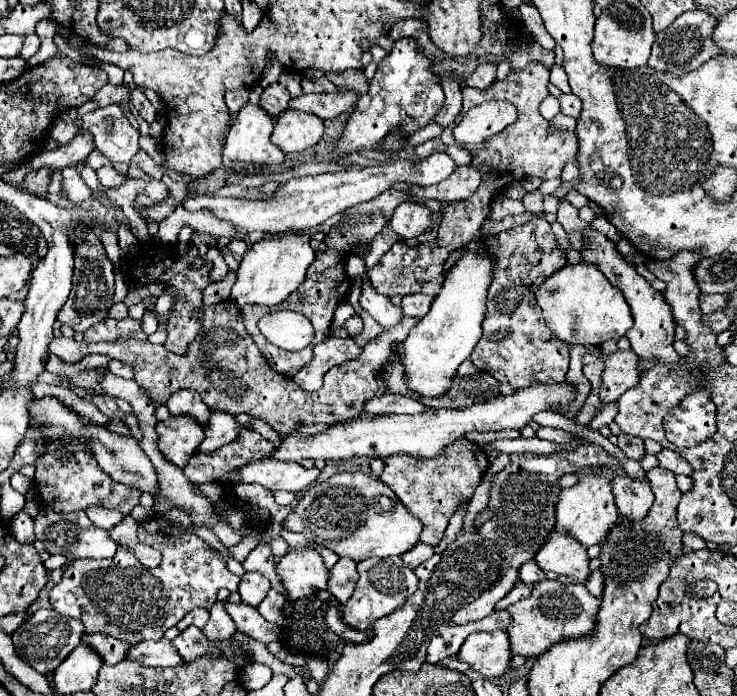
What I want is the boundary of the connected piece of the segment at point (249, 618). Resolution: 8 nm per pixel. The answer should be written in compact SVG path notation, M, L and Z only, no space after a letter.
M226 602L226 612L232 616L238 632L242 632L254 640L260 640L264 644L280 640L280 627L276 624L270 624L256 608L246 606L246 604Z

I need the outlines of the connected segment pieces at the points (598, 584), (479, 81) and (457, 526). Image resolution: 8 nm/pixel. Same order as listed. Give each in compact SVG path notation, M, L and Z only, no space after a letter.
M594 572L594 574L584 582L584 586L590 590L590 594L594 594L594 596L598 598L600 592L602 592L602 574L600 574L600 572Z
M484 62L484 64L480 64L480 66L476 68L476 72L466 80L466 86L470 86L470 88L480 88L480 90L488 88L488 86L494 82L494 78L496 78L496 68L498 68L498 64L494 64L494 62Z
M460 506L460 508L454 512L454 516L450 518L450 524L448 524L448 528L446 528L446 534L444 534L442 542L434 548L436 552L444 552L446 546L460 536L462 526L464 526L464 516L466 516L466 512L468 512L468 506Z

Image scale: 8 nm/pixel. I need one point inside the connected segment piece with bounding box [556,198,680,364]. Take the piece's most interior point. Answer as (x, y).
(652, 334)

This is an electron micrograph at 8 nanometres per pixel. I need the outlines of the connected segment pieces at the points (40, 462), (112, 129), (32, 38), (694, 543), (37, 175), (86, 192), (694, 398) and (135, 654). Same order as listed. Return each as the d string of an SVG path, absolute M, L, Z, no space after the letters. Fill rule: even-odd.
M60 436L46 442L46 452L36 460L34 484L38 488L40 504L50 506L56 512L86 510L86 506L96 504L118 510L122 514L130 514L140 498L140 490L120 484L102 472L96 458L92 456L88 440L78 440L76 436Z
M118 104L98 108L82 118L82 126L94 134L96 148L112 162L130 162L138 152L138 130L130 126Z
M30 34L30 36L24 40L24 46L22 46L20 56L24 56L24 58L28 60L30 56L34 56L34 54L38 52L38 48L40 48L40 38L38 38L38 34Z
M694 532L684 534L682 542L684 542L684 548L686 550L702 550L702 548L706 548L706 542L698 534L694 534Z
M44 166L40 170L32 170L32 172L28 172L28 186L24 186L24 188L34 196L46 198L50 176L52 176L52 168L48 168L48 166Z
M76 164L62 170L62 188L64 188L64 196L74 204L80 204L82 200L88 200L92 196L92 190L82 180L80 172L76 170Z
M698 388L668 412L664 416L664 430L666 438L680 448L698 446L710 440L712 432L716 432L716 420L708 388Z
M162 638L158 642L144 640L140 644L134 644L126 652L126 658L130 662L138 662L142 666L176 666L182 662L180 654L172 646L172 642L168 642L166 638Z

